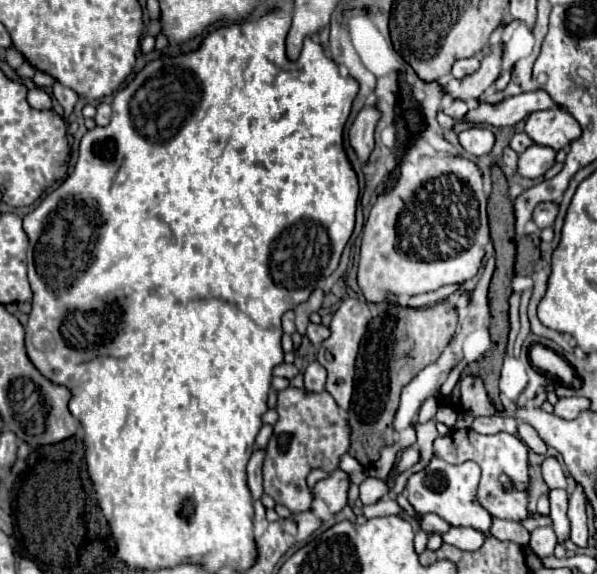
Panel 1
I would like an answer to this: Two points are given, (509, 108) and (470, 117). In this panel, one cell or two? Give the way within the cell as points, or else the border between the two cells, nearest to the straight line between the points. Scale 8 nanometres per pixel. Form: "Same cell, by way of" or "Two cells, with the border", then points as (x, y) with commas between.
Same cell, by way of (490, 114)

